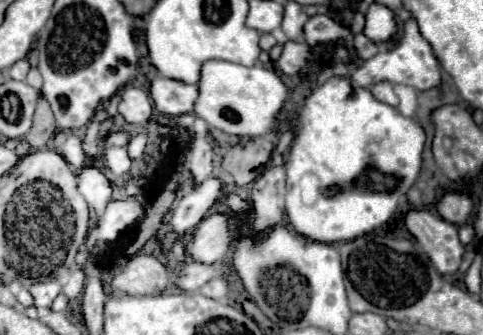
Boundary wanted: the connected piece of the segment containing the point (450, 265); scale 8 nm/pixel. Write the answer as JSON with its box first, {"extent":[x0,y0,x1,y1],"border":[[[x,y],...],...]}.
{"extent":[405,209,465,275],"border":[[[411,209],[405,215],[405,227],[443,275],[457,271],[465,247],[453,223],[443,221],[431,209]]]}

